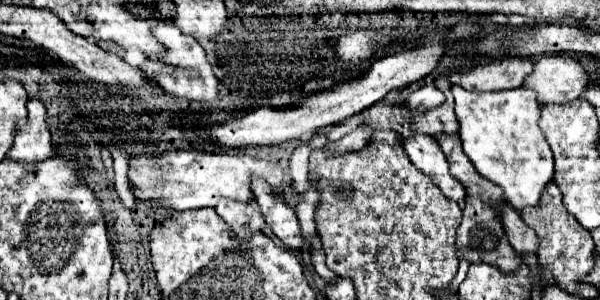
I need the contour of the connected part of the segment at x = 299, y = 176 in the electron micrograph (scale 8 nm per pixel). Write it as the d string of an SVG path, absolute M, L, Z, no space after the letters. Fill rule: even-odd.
M316 132L314 138L308 142L302 142L298 148L294 148L290 156L290 178L292 178L292 188L298 192L298 198L304 196L306 192L306 182L308 182L308 156L314 148L322 148L326 144L326 136L322 132Z

